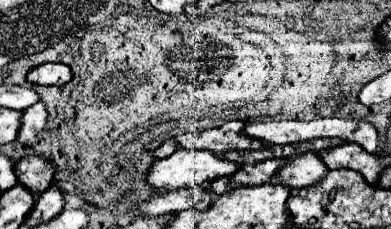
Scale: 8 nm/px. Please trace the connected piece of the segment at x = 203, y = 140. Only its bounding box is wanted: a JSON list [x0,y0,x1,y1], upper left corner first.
[177,122,265,154]

